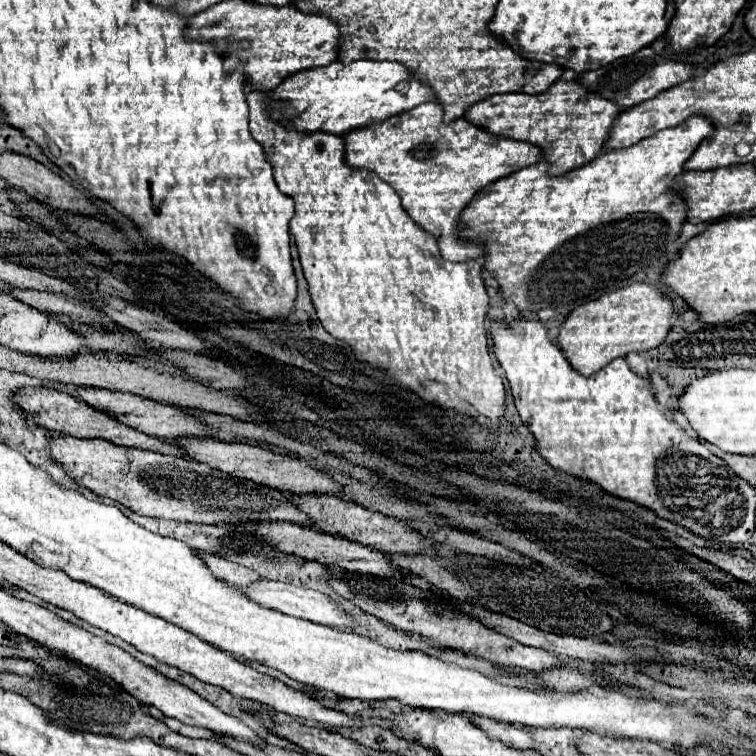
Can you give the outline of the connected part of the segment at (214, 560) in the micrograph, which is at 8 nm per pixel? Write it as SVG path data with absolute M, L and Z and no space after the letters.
M195 551L195 553L207 563L207 567L211 567L211 573L217 579L223 579L223 581L227 581L231 585L247 587L247 585L251 585L251 583L255 583L259 579L259 575L255 571L247 569L247 567L241 567L241 565L231 563L227 559L219 559L217 555L207 555L203 551Z

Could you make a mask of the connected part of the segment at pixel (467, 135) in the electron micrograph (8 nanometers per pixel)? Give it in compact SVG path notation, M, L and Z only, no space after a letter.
M433 101L417 105L415 109L409 109L405 113L393 115L381 123L373 123L367 127L359 127L357 131L349 131L347 135L343 135L343 143L345 143L345 163L353 169L369 169L377 177L381 177L381 181L389 183L395 189L395 193L401 197L407 215L423 231L435 237L439 253L447 261L479 259L483 255L481 245L467 243L467 241L463 243L463 239L459 239L459 213L469 203L469 199L473 199L475 193L479 193L483 187L497 181L499 177L507 177L541 159L541 151L535 145L491 135L485 129L475 127L463 117L445 123L441 105Z

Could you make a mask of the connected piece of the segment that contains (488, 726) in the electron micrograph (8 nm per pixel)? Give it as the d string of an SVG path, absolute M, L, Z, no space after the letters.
M465 715L465 717L469 717L469 721L481 731L485 731L491 739L503 741L511 749L531 749L533 747L531 733L511 723L499 723L497 719L479 719L477 715Z

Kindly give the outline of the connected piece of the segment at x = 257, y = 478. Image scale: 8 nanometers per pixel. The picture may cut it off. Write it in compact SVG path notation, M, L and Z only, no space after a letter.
M181 437L175 441L177 447L183 449L185 459L199 461L209 465L211 469L219 469L223 473L229 473L239 479L249 479L259 485L267 485L285 493L295 493L295 495L307 495L307 493L329 493L337 495L343 487L327 477L325 473L311 469L303 461L295 457L285 457L285 455L275 455L273 451L267 451L263 447L253 447L253 445L243 445L243 443L223 443L217 439L205 439L205 437Z

